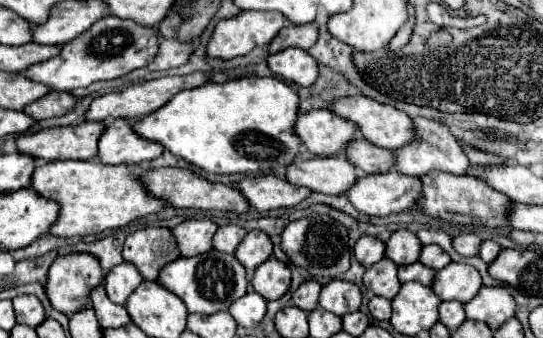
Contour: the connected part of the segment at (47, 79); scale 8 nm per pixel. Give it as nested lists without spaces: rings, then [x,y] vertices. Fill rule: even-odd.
[[[103,16],[79,38],[65,42],[57,56],[29,66],[23,72],[23,76],[33,82],[41,82],[47,88],[57,92],[87,88],[93,82],[115,80],[123,74],[129,74],[131,70],[147,66],[157,52],[157,40],[159,40],[159,34],[155,28],[145,28],[131,20],[121,20],[115,16]]]

